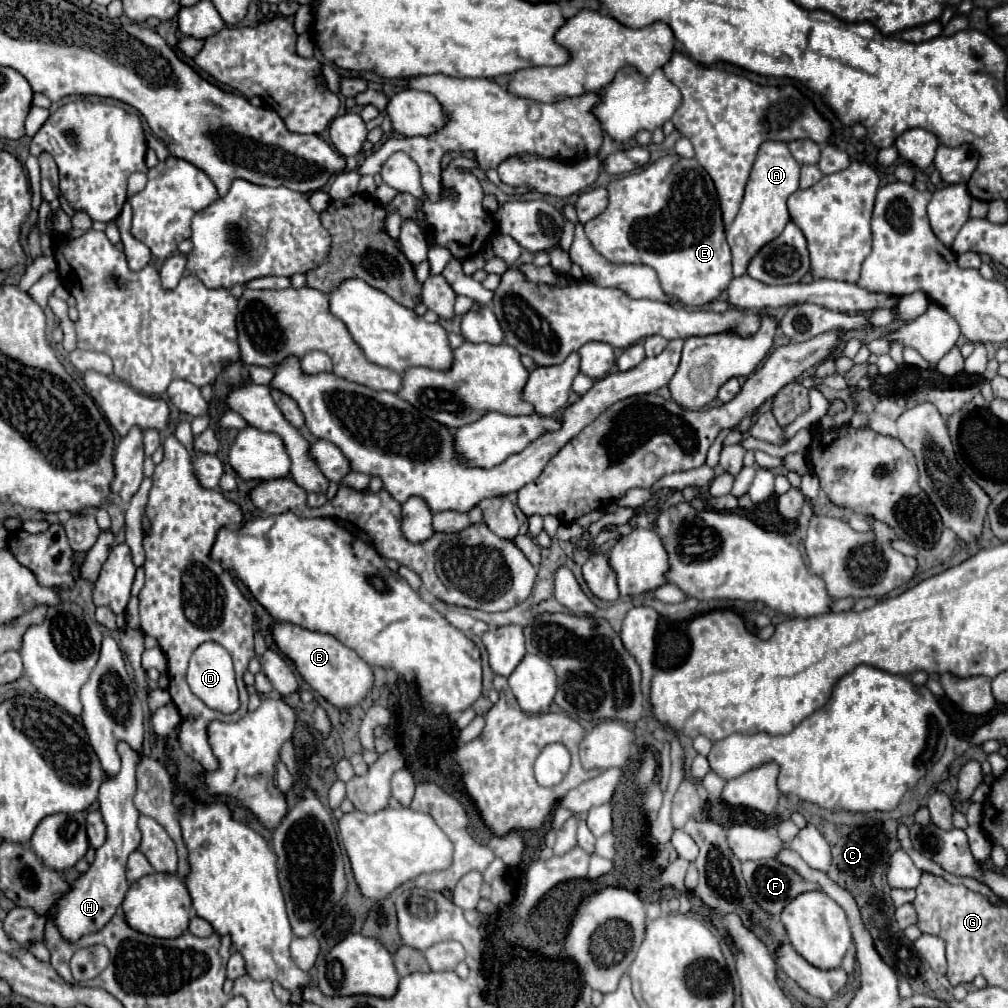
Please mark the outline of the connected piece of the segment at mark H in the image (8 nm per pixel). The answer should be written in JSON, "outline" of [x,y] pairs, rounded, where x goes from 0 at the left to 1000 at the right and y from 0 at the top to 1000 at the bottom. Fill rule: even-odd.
{"outline":[[[117,738],[117,748],[121,752],[121,762],[117,770],[105,772],[97,796],[99,796],[99,806],[103,810],[105,821],[107,821],[107,831],[105,835],[97,841],[95,853],[91,855],[89,863],[81,867],[73,877],[71,883],[62,889],[56,897],[56,919],[62,925],[62,929],[69,935],[77,933],[83,927],[95,925],[101,921],[119,901],[125,883],[127,883],[127,873],[123,869],[125,863],[125,853],[127,847],[133,845],[139,837],[139,823],[137,823],[137,804],[133,800],[133,786],[135,786],[135,760],[137,760],[137,748],[127,740],[127,738]]]}

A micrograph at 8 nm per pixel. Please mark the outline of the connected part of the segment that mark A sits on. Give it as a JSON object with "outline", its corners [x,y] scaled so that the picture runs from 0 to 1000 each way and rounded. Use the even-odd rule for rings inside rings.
{"outline":[[[760,139],[754,145],[748,167],[744,171],[744,179],[740,183],[734,210],[724,222],[724,230],[720,228],[722,242],[726,248],[728,274],[740,272],[740,262],[744,260],[744,254],[748,254],[748,250],[752,250],[756,242],[768,238],[768,234],[772,234],[772,230],[776,230],[776,226],[782,222],[784,212],[780,206],[780,198],[786,190],[792,188],[792,175],[794,175],[794,163],[786,157],[780,141]]]}

